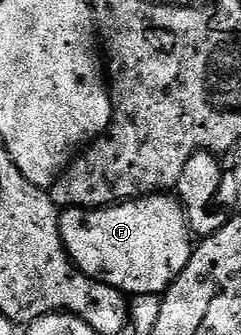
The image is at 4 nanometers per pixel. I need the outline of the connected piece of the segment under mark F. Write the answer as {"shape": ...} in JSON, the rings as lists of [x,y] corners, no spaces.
{"shape":[[[151,194],[137,200],[123,200],[109,208],[67,208],[58,217],[62,247],[70,255],[70,261],[88,278],[104,282],[124,294],[152,296],[165,293],[175,278],[188,266],[192,251],[192,233],[186,222],[182,205],[173,195]]]}

